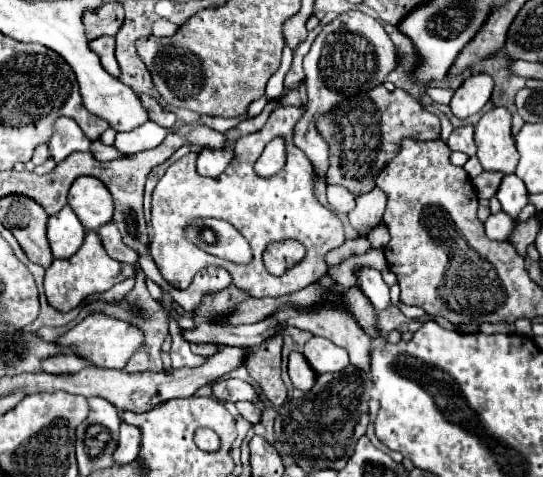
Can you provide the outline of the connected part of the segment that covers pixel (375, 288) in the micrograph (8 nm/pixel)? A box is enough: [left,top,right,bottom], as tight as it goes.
[357,268,391,310]

